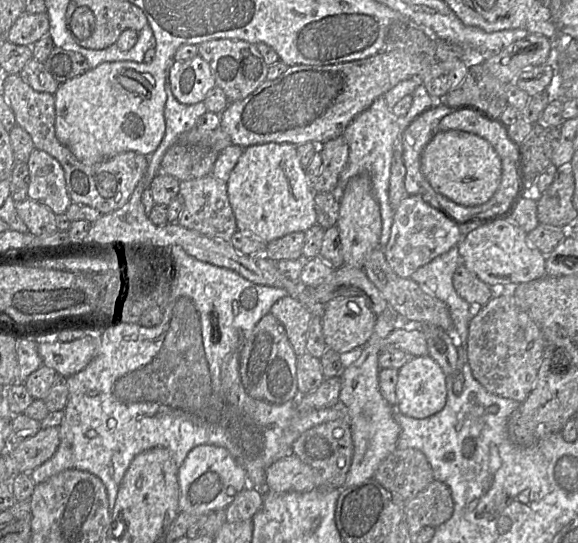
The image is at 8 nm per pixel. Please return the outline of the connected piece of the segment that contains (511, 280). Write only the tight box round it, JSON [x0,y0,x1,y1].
[457,218,546,290]

